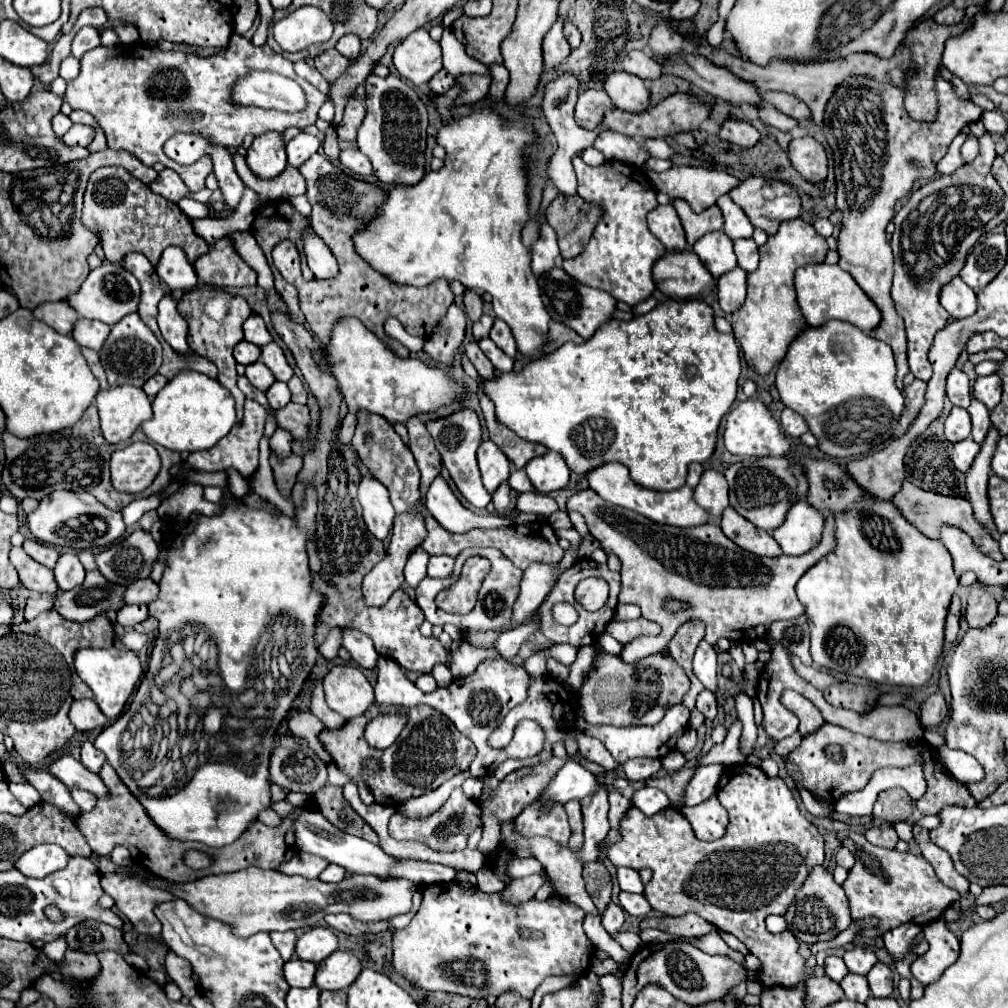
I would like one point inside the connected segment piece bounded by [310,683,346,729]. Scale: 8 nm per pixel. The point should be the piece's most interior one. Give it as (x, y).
(332, 720)

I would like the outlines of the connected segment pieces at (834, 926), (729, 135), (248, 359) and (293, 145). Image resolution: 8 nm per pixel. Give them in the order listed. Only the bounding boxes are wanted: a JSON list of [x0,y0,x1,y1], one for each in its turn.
[[784,865,852,943],[720,119,760,149],[234,341,260,365],[286,133,322,167]]

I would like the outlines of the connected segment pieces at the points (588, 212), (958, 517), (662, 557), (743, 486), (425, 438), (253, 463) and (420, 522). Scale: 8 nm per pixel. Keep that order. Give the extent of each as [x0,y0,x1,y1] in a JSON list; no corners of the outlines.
[[546,195,600,259],[892,483,1002,561],[568,489,834,663],[724,459,808,531],[406,417,440,495],[184,399,266,477],[362,511,426,607]]

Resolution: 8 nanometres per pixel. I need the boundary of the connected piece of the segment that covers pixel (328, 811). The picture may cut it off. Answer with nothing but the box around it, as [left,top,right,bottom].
[314,785,378,843]

